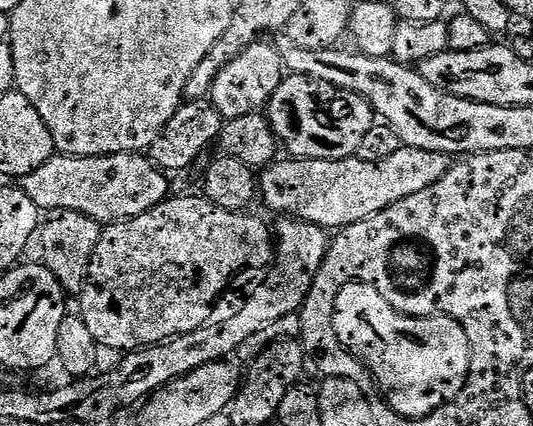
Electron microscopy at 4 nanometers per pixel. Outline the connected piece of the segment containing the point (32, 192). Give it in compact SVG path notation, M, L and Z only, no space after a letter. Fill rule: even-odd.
M127 151L113 155L61 155L53 154L38 169L23 176L18 185L40 207L41 212L73 211L90 217L95 223L107 225L120 219L133 219L169 198L169 176L161 171L147 154Z

